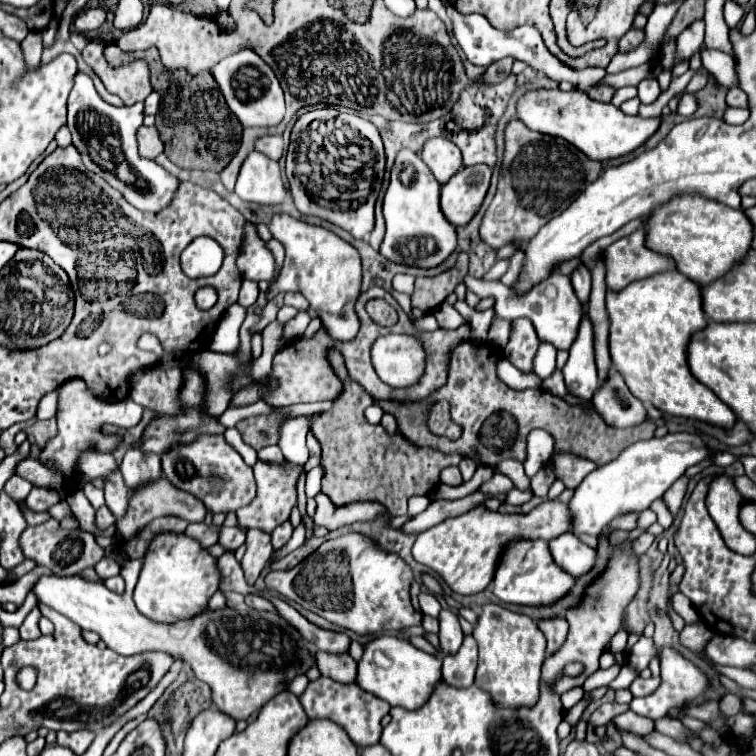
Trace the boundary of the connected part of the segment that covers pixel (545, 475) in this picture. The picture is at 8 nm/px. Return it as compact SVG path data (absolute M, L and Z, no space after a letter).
M542 468L534 478L532 478L532 492L534 492L534 496L540 496L540 498L546 498L546 494L548 494L548 488L552 486L552 482L556 480L556 476L554 476L554 472L552 472L552 468Z

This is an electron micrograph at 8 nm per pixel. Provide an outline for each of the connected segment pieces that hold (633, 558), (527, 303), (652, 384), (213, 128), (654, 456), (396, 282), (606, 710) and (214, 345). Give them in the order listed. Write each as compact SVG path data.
M626 540L618 546L612 548L610 552L610 560L606 564L606 570L592 580L584 594L580 604L572 606L566 612L566 620L570 624L570 632L564 640L564 644L558 648L558 652L548 654L544 658L542 664L542 680L558 680L560 670L568 664L568 662L582 662L584 664L584 672L576 678L560 678L556 684L556 692L564 694L576 686L582 686L584 680L594 674L598 670L598 658L604 652L606 644L610 642L610 638L622 628L622 616L624 616L624 608L628 606L628 602L636 596L638 588L640 588L640 574L638 574L638 554L632 550L632 540Z
M468 273L464 276L464 284L466 284L468 290L472 290L478 296L494 296L496 298L496 306L494 306L496 316L506 318L506 320L516 320L516 318L522 318L522 316L530 318L540 342L548 342L556 350L568 350L572 346L572 342L576 340L578 326L580 326L580 320L582 320L582 304L574 294L568 276L554 274L552 278L538 284L536 288L532 288L524 296L518 296L508 286L504 286L502 282L496 282L496 284L482 282L482 280L472 278Z
M676 270L658 272L648 278L636 280L622 288L620 292L606 290L606 312L610 318L610 334L608 334L608 348L614 368L622 374L628 390L642 402L650 402L658 410L672 414L672 416L686 416L686 418L698 418L708 424L716 424L722 428L732 428L736 422L734 412L704 384L700 384L688 370L686 362L686 346L694 332L706 326L706 316L700 308L700 288L696 282L686 278L684 274Z
M106 44L104 56L112 66L126 64L130 58L142 58L148 62L152 74L152 90L162 96L160 112L156 114L156 128L166 144L164 154L168 156L170 162L174 162L180 168L198 168L198 170L214 170L214 172L224 170L224 166L232 160L232 156L240 146L242 124L236 120L236 116L232 116L210 72L200 74L196 78L188 76L184 70L168 72L160 64L160 56L156 48L148 48L142 52L122 52L116 44Z
M676 432L666 434L664 438L640 440L628 446L616 460L600 466L584 478L576 488L574 498L570 500L572 510L572 530L574 534L598 536L602 528L616 516L624 512L642 512L694 464L702 462L708 456L708 446L698 434Z
M396 274L394 280L392 280L392 286L400 292L406 292L406 294L412 294L414 290L414 276L412 274Z
M612 702L612 704L602 704L598 710L594 710L592 712L592 716L590 716L590 724L592 726L604 726L604 724L608 724L614 716L618 716L618 714L622 714L622 712L626 712L628 710L628 706L622 706L622 704L616 704L616 702Z
M238 303L228 307L226 315L220 320L220 324L214 332L210 350L232 354L238 348L238 321L243 321L245 315L246 309Z

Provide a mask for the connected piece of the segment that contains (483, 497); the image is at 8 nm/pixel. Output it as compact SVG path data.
M476 490L474 494L470 494L466 498L460 498L460 500L434 500L422 514L418 514L408 524L404 524L401 530L407 534L418 534L428 530L430 526L440 524L442 520L446 520L450 516L460 516L460 514L484 504L488 498L498 498L500 502L506 502L506 492L498 494L498 496L488 496L480 490Z

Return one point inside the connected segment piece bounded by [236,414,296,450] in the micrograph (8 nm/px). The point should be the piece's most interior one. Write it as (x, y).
(259, 431)

